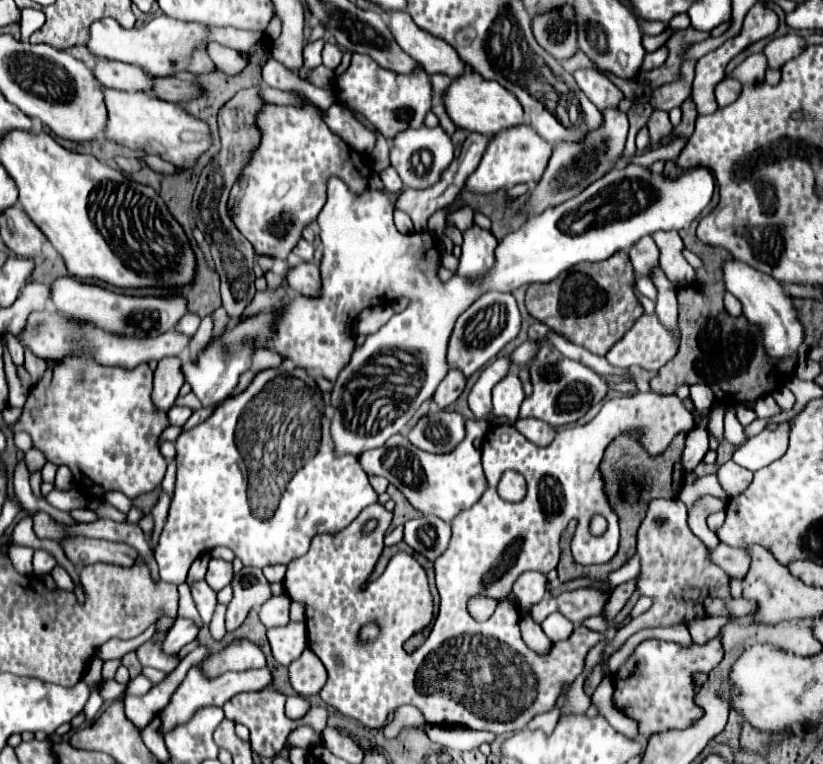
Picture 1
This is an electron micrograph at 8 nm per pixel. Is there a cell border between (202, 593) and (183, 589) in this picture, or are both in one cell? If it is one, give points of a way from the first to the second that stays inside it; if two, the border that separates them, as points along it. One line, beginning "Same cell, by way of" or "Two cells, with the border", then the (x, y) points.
Two cells, with the border (190, 587), (190, 592), (193, 601), (195, 602), (197, 611), (199, 612), (199, 615), (201, 616), (204, 625)

